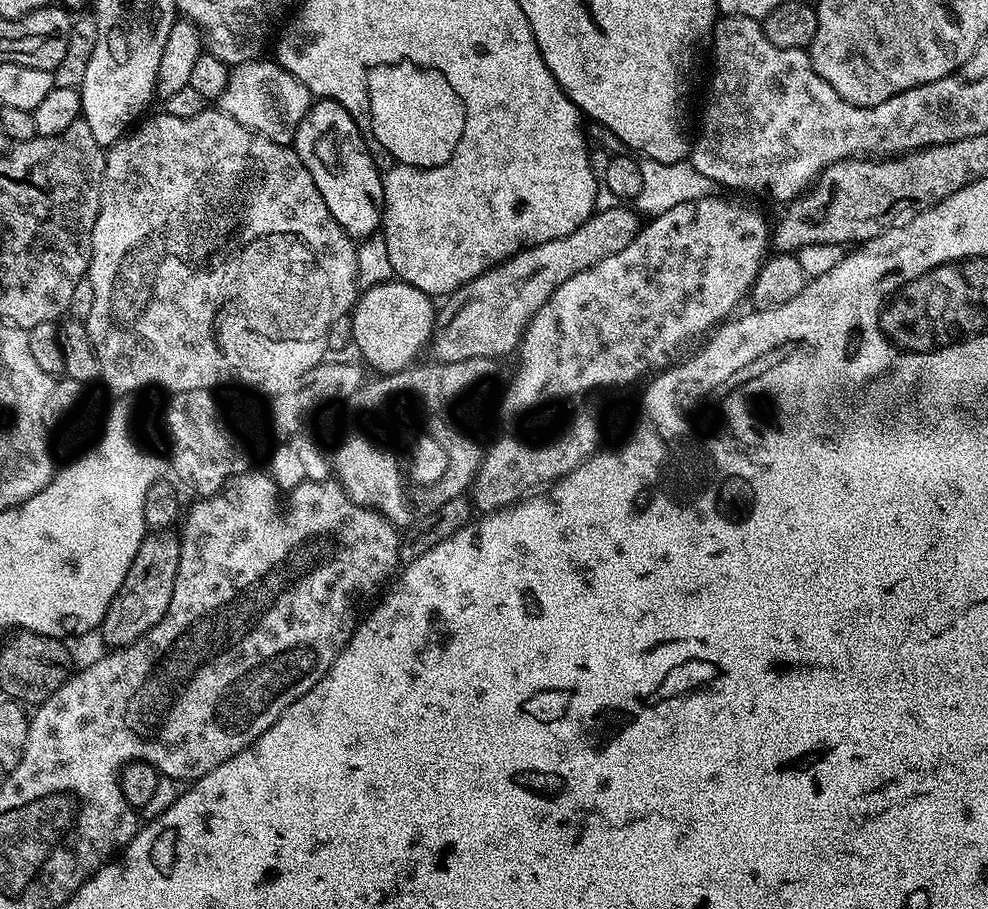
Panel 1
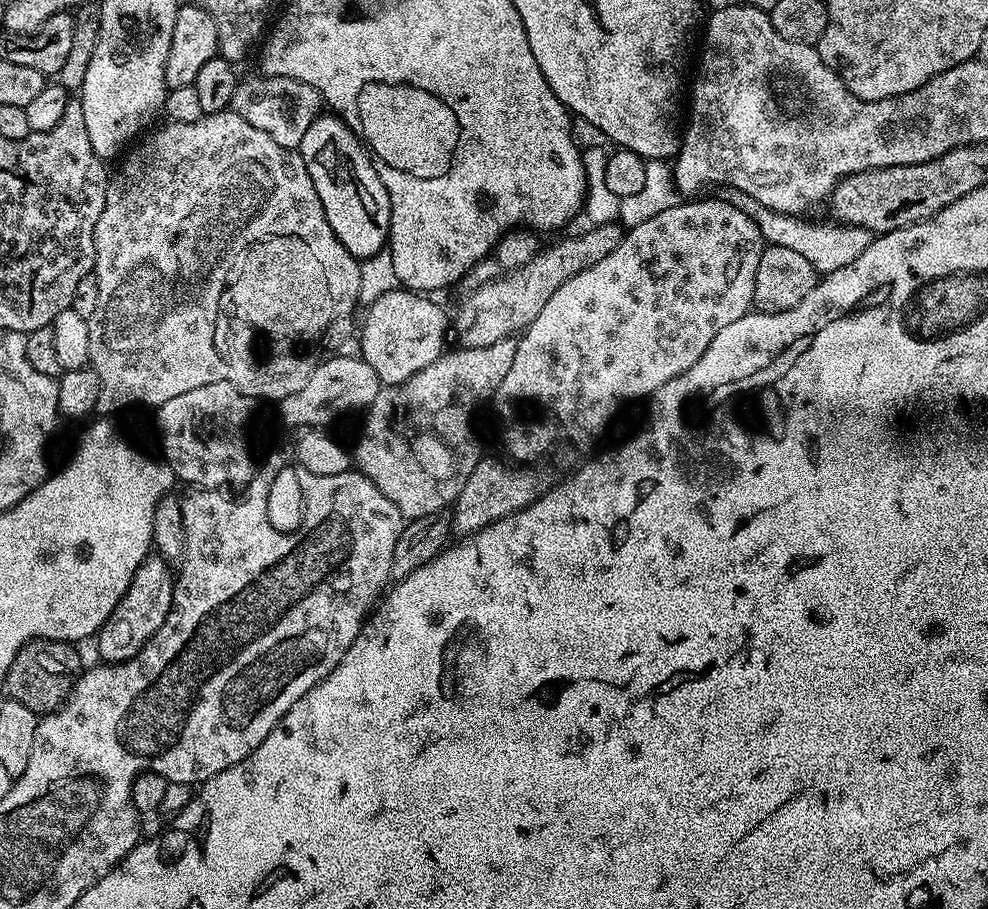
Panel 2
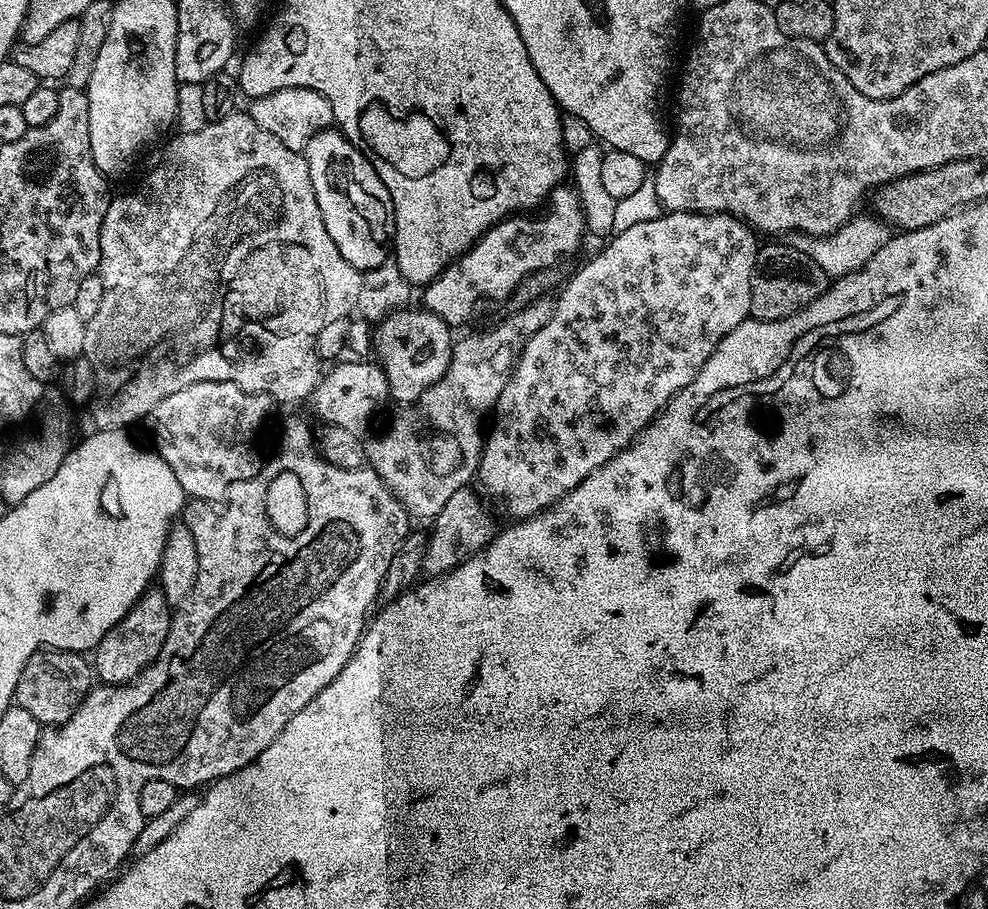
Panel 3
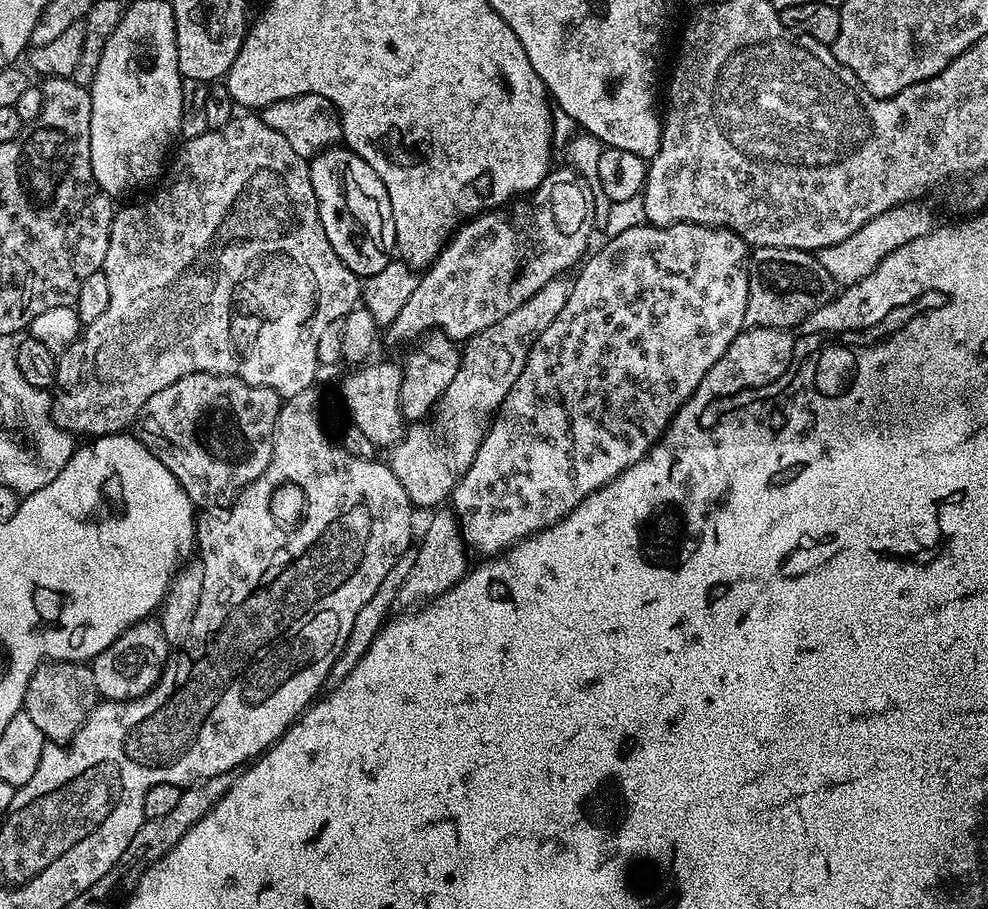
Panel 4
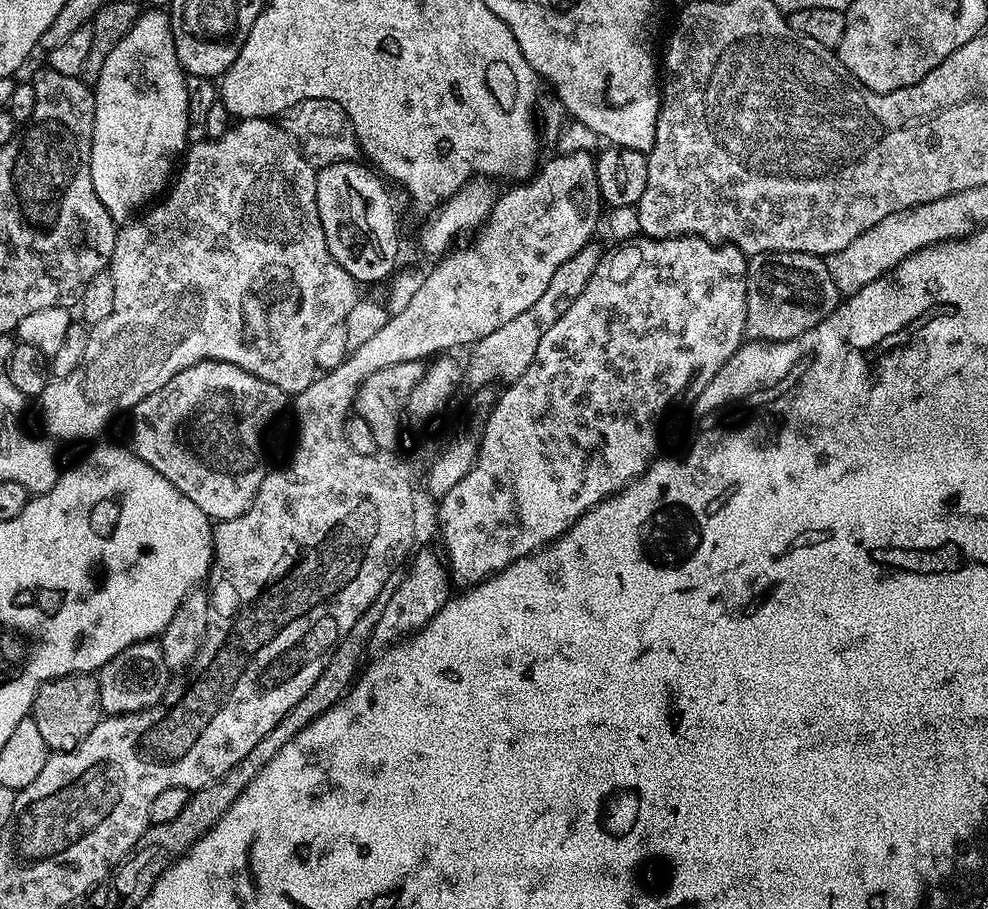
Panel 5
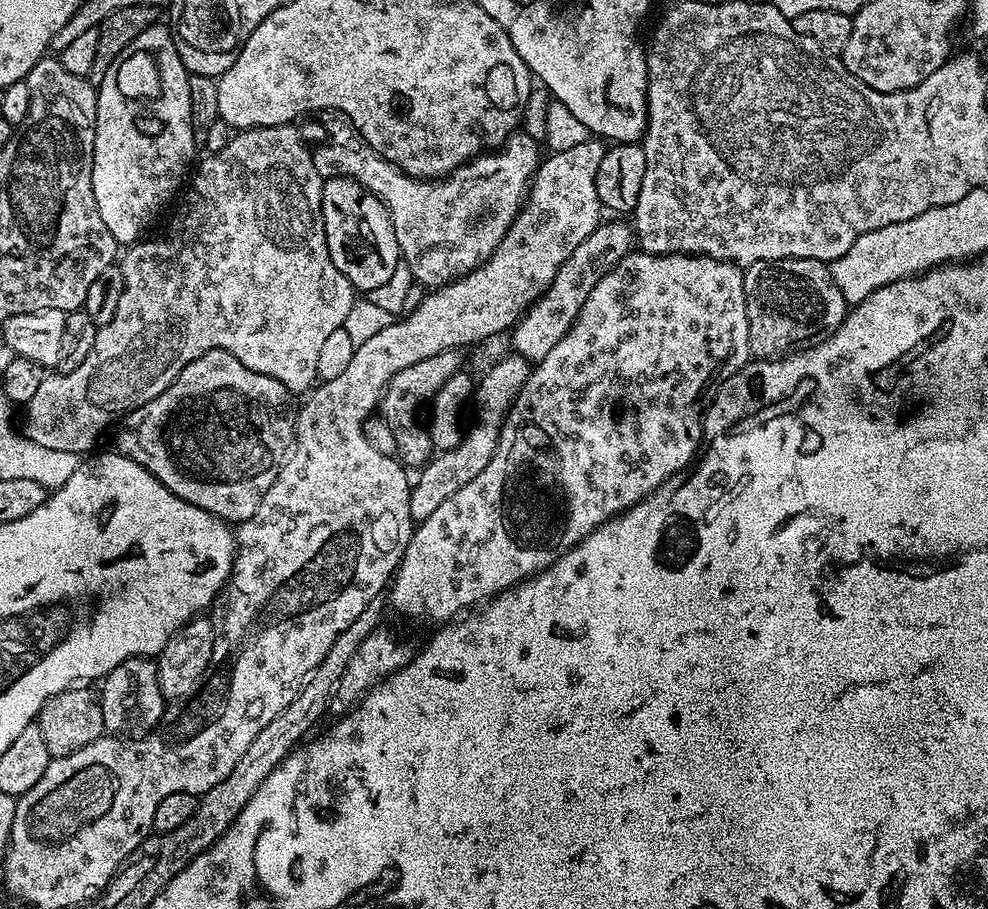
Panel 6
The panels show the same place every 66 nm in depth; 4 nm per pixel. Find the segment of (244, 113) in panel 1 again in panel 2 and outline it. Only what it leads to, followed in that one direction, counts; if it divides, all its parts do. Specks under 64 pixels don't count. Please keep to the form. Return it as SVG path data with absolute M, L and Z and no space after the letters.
M260 74L255 75L249 80L248 77L241 79L240 85L234 90L231 111L246 118L246 122L250 122L250 126L258 126L258 130L266 130L266 134L270 134L270 138L274 138L274 142L278 142L278 146L286 146L293 150L299 149L306 130L310 130L310 122L314 122L316 117L321 115L322 101L320 95L310 86L306 86L294 78L282 78L281 76L265 78Z

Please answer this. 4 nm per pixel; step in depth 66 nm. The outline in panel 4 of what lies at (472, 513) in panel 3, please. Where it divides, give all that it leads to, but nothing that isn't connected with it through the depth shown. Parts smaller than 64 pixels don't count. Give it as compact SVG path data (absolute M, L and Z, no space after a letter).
M436 510L431 513L432 521L424 532L424 537L419 537L418 547L415 549L414 567L406 582L402 582L402 590L398 590L396 608L400 610L412 610L417 606L423 606L430 600L436 599L446 590L450 590L469 571L469 549L464 543L464 536L460 532L460 521L456 513L451 510Z

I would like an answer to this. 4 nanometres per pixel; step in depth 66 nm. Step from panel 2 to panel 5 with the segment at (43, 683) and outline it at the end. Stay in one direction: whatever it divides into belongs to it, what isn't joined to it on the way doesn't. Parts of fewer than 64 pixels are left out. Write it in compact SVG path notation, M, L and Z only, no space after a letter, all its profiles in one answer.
M92 674L63 676L46 681L38 690L30 713L30 719L38 725L38 731L52 752L74 750L74 746L78 746L78 742L82 742L86 734L98 726L101 718L100 686L97 677Z

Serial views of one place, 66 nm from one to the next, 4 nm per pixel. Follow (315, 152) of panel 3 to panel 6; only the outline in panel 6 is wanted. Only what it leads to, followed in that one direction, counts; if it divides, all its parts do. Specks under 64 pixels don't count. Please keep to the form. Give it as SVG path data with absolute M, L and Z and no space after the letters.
M329 176L322 190L322 222L330 258L357 293L365 294L389 281L402 257L386 206L377 196L349 176Z

